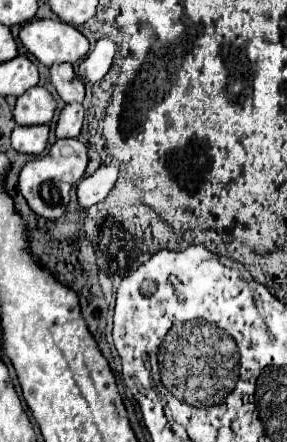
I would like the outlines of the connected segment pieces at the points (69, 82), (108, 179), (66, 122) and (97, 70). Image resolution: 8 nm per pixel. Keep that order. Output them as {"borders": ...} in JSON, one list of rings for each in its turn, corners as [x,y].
{"borders":[[[[53,64],[49,72],[51,82],[63,102],[83,102],[85,86],[83,80],[73,72],[71,64]]],[[[101,166],[95,170],[89,178],[81,178],[77,182],[77,200],[81,208],[89,208],[109,194],[117,180],[117,168],[115,166]]],[[[67,104],[57,120],[55,138],[77,138],[83,124],[83,106],[81,104]]],[[[101,38],[95,42],[95,48],[81,60],[79,76],[89,80],[91,84],[99,82],[111,68],[115,56],[115,42],[109,38]]]]}

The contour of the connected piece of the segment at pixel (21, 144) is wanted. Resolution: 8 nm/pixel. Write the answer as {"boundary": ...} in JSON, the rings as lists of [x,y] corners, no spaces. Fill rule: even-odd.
{"boundary":[[[15,126],[11,134],[11,146],[23,154],[41,154],[45,150],[49,126]]]}

